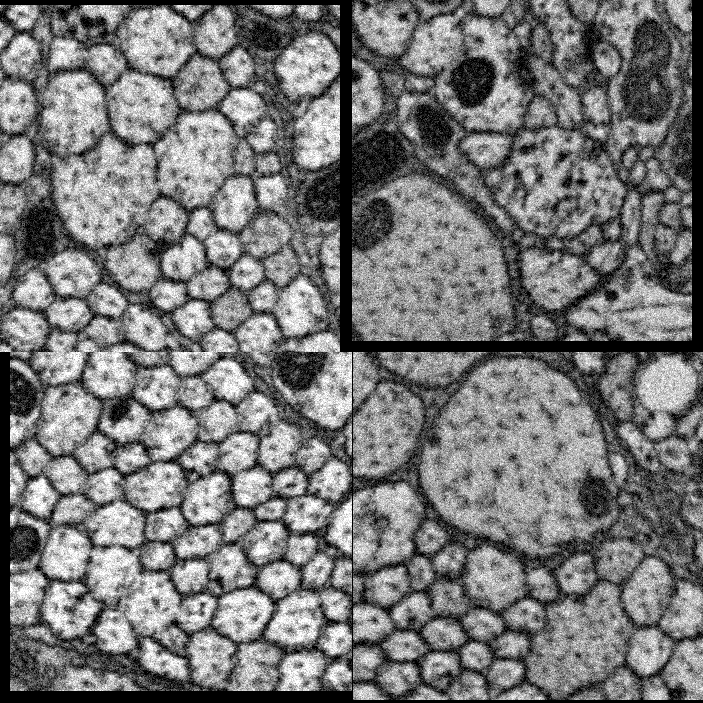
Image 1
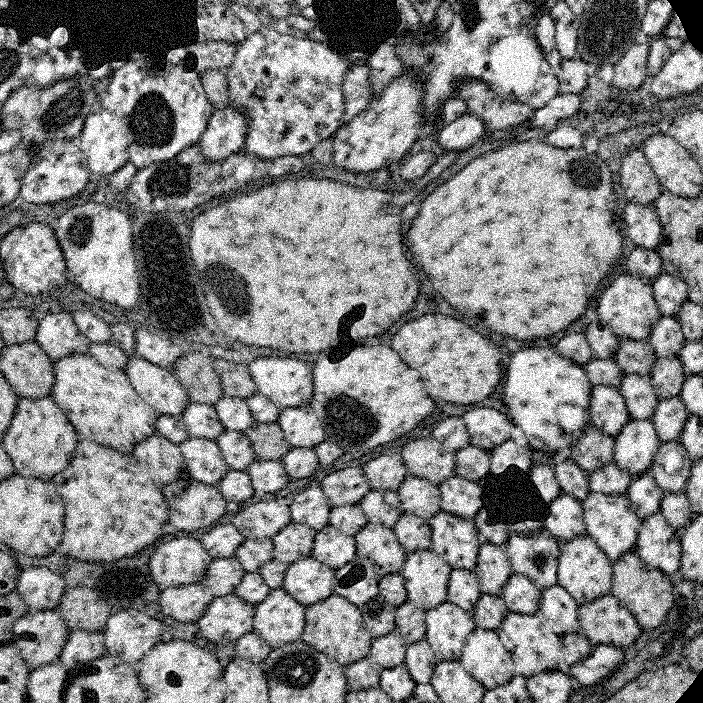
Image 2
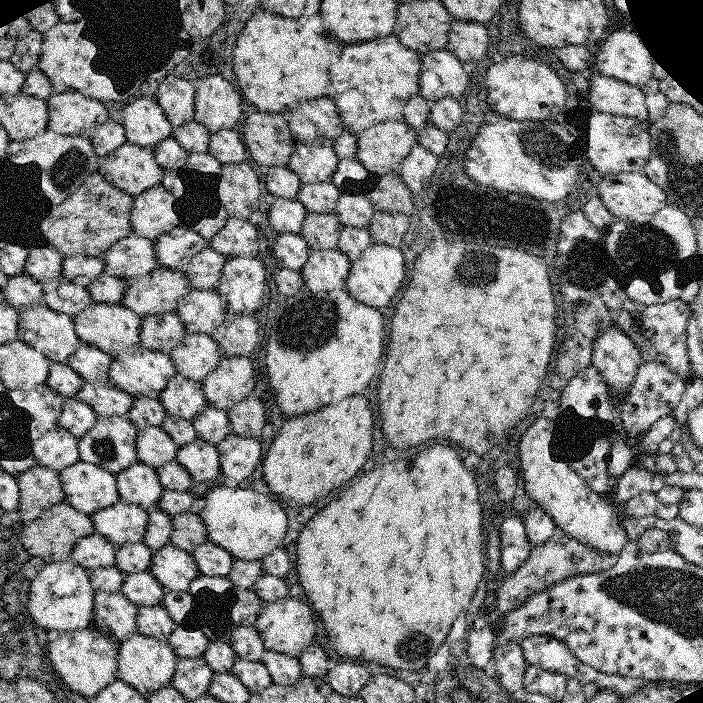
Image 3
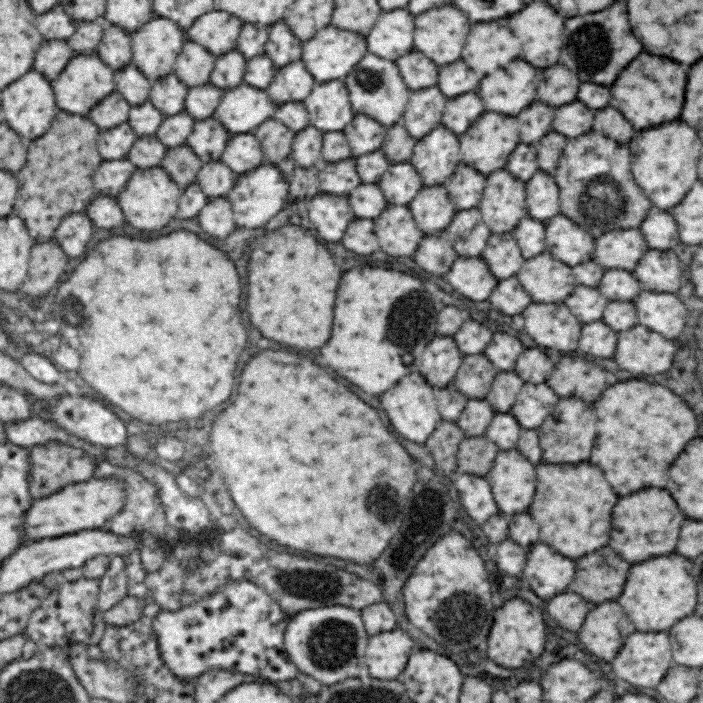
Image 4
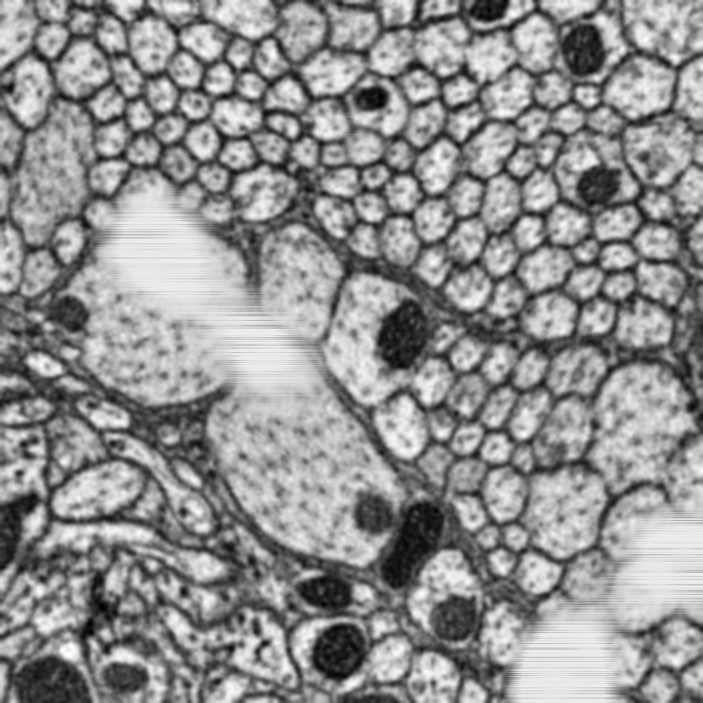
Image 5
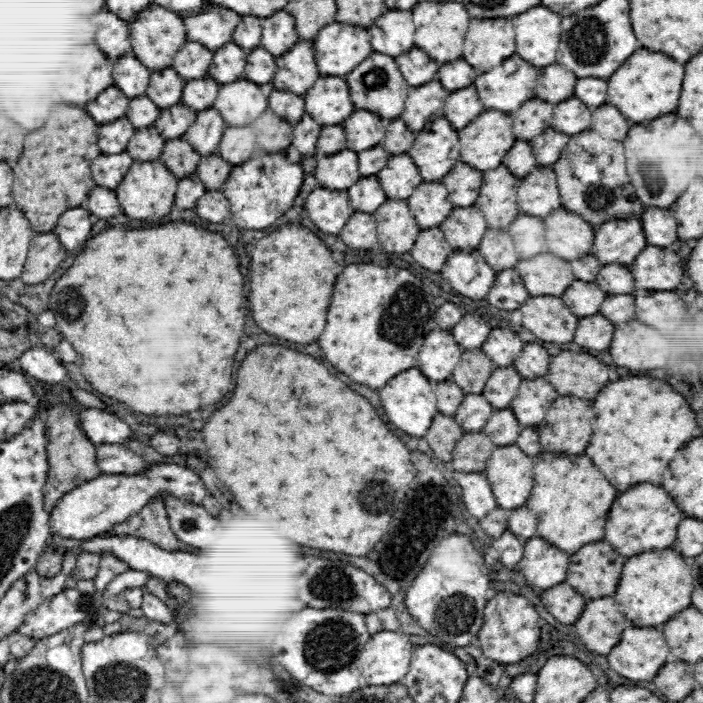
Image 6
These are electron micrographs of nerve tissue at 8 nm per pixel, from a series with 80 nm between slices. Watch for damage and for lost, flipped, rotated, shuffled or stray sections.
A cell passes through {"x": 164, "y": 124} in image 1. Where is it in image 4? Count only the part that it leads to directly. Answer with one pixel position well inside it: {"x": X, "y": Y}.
{"x": 647, "y": 524}

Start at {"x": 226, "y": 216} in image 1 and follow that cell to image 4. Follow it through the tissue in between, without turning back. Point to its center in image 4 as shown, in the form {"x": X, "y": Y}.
{"x": 513, "y": 478}

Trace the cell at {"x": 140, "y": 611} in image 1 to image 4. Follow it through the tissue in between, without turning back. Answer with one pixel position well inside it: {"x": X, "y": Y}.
{"x": 441, "y": 33}

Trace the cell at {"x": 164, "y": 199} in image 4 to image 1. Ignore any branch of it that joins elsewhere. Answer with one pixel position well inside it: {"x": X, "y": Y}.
{"x": 492, "y": 576}

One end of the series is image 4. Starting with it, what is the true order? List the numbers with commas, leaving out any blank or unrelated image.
4, 5, 6, 3, 2, 1

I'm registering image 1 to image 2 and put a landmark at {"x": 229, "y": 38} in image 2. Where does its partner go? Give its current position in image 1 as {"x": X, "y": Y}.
{"x": 582, "y": 113}

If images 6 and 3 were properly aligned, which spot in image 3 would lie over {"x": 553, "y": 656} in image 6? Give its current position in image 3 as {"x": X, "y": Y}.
{"x": 528, "y": 34}

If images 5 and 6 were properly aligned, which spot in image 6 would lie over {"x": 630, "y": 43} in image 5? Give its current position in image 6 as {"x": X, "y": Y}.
{"x": 638, "y": 39}

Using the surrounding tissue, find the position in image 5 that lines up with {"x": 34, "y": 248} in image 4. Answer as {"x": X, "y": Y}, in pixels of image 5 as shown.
{"x": 29, "y": 260}

